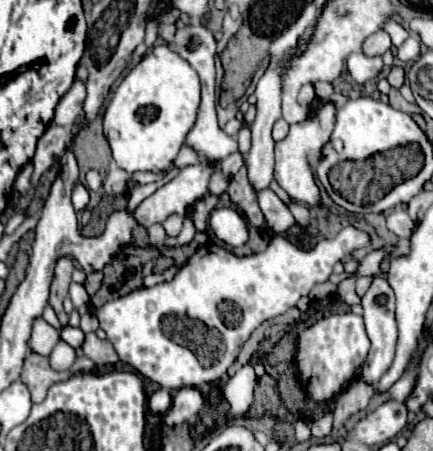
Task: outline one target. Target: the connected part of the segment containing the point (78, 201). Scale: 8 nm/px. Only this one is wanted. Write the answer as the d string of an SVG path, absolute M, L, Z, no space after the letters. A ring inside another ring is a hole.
M81 183L75 185L73 195L71 195L71 203L73 203L73 207L75 207L75 213L85 211L85 207L87 207L87 203L89 203L89 193L87 193L87 189L85 189Z

